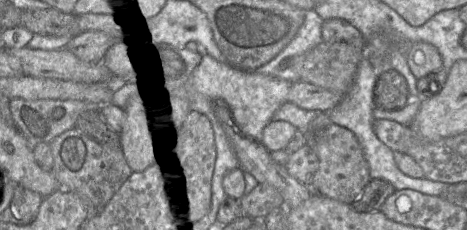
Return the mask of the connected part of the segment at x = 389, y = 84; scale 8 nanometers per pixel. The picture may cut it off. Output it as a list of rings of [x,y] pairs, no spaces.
[[[394,69],[382,73],[375,86],[374,101],[384,111],[403,109],[412,101],[407,80]]]

